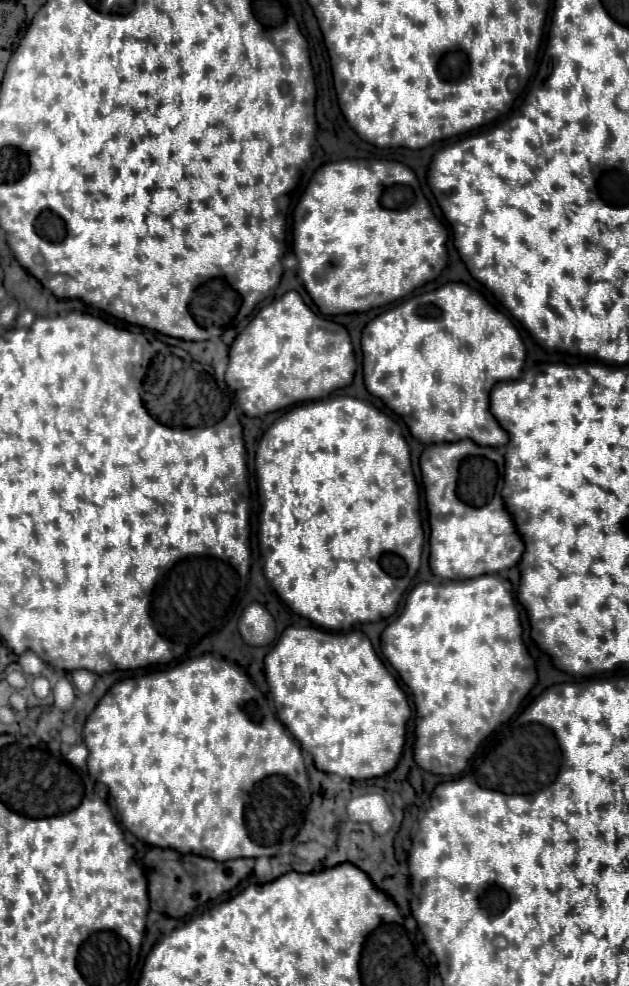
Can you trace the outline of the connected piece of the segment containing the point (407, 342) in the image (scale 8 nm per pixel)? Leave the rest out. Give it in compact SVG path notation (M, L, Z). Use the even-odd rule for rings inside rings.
M450 282L438 290L418 294L376 316L362 332L364 384L370 394L382 398L408 424L420 442L476 440L476 444L504 446L508 432L490 414L490 390L500 380L516 380L526 358L524 342L514 322L496 310L480 292L462 282Z

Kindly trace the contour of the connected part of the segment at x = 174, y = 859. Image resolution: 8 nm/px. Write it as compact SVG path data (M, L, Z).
M150 848L142 860L148 874L148 896L150 908L172 918L180 918L192 912L196 906L206 904L210 898L218 898L222 892L232 890L244 880L252 868L254 858L236 858L226 862L216 862L198 854L180 854L172 848Z

